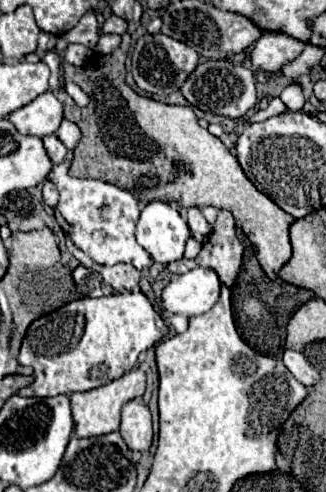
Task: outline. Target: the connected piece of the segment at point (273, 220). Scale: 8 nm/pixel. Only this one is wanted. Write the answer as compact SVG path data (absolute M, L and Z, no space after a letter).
M123 34L121 46L109 56L93 56L79 68L63 64L65 80L79 84L91 98L87 108L79 108L65 90L57 90L57 98L65 108L65 118L79 124L83 132L73 150L69 174L117 184L133 192L137 200L173 200L185 208L213 206L229 210L255 246L263 272L275 280L279 270L291 260L289 228L295 218L287 216L287 212L251 184L237 158L217 136L199 126L189 106L169 106L139 96L125 84L129 42L129 34Z

